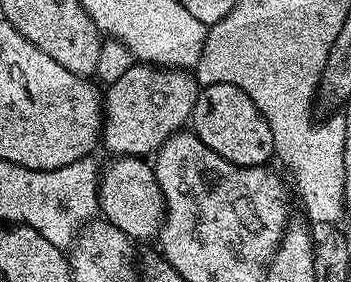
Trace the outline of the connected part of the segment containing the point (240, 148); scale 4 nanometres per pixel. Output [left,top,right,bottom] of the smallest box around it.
[189,84,275,168]

